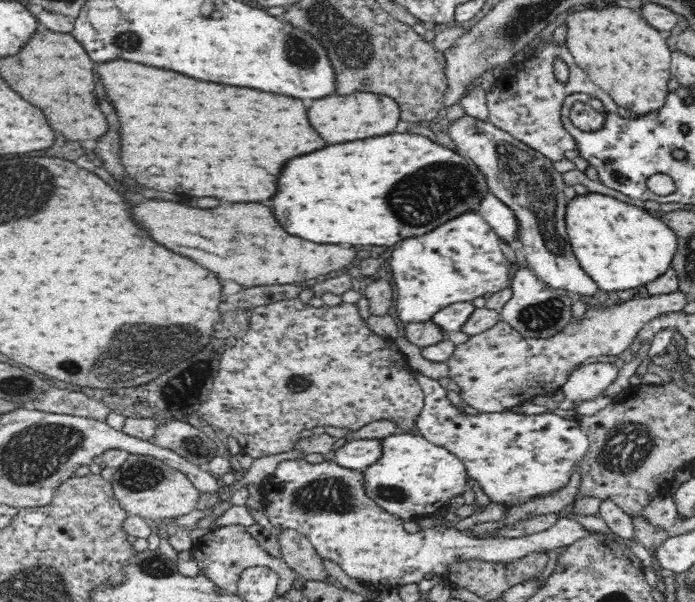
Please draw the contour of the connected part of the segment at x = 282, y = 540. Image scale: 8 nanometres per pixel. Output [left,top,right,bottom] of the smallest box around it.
[277,529,328,581]

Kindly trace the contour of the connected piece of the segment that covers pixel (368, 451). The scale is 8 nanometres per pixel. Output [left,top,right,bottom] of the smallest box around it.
[334,438,382,469]

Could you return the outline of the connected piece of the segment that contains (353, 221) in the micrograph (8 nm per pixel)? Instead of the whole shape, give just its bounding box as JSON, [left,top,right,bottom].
[268,134,489,246]

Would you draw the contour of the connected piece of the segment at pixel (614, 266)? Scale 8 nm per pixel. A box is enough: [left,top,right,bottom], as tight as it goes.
[565,192,678,290]

